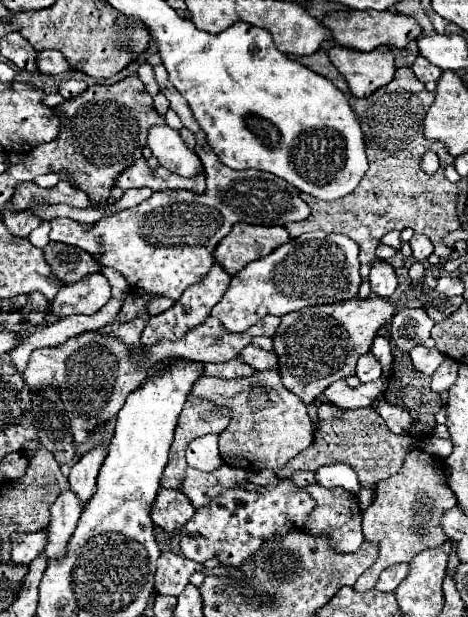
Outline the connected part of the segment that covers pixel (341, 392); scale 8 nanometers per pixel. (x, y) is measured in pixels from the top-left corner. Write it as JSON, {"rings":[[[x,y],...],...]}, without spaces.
{"rings":[[[379,378],[375,382],[367,382],[361,384],[359,388],[349,388],[345,380],[331,384],[323,394],[327,396],[327,400],[337,406],[337,408],[365,408],[371,406],[371,402],[381,396],[387,390],[387,380]]]}

